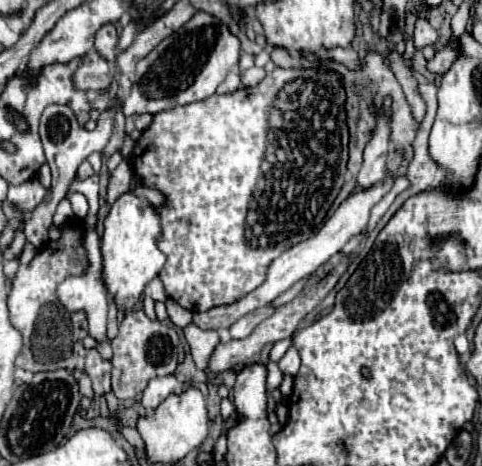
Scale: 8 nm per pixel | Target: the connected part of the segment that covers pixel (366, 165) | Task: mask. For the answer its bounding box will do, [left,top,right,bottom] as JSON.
[357,95,391,189]

